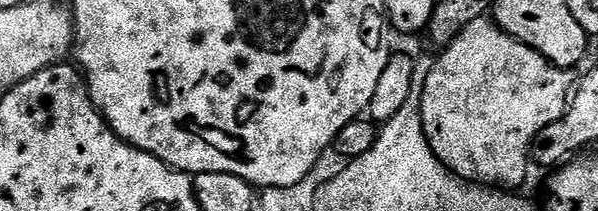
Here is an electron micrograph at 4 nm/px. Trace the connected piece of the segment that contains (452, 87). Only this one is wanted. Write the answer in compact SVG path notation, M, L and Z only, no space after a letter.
M487 17L474 20L474 24L470 24L443 51L444 54L439 59L433 61L430 76L426 76L426 84L422 91L422 124L424 125L424 135L430 144L430 148L434 152L434 156L438 156L438 160L446 169L451 170L458 178L463 178L469 184L479 184L485 188L516 188L512 186L520 186L524 182L524 177L528 174L528 166L530 167L530 151L532 141L538 136L538 132L542 132L542 128L546 128L550 124L554 124L554 120L558 120L563 116L564 111L568 108L570 101L570 91L574 86L574 78L571 78L569 71L562 66L555 66L553 62L549 62L547 58L540 55L537 50L520 42L516 38L512 38L496 25L495 21L489 20Z

